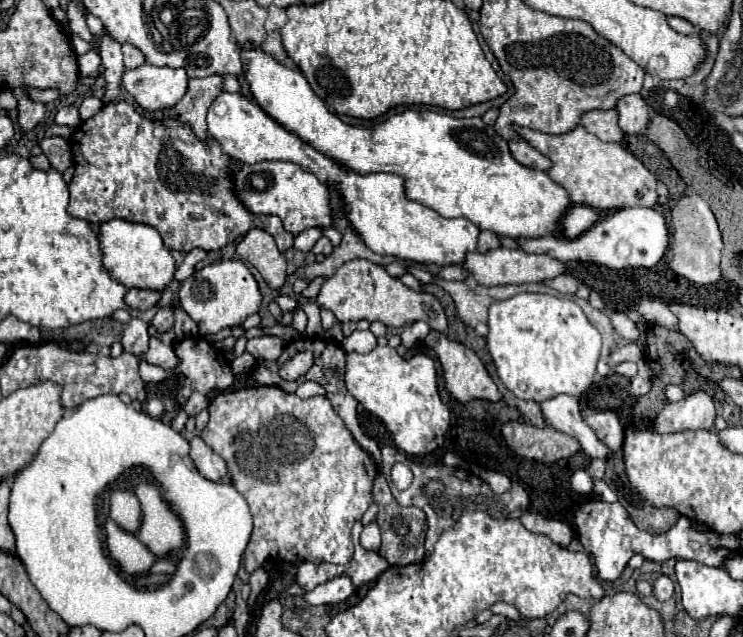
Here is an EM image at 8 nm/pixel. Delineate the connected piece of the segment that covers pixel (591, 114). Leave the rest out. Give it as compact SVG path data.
M588 110L580 116L580 124L604 142L620 142L624 138L614 110Z

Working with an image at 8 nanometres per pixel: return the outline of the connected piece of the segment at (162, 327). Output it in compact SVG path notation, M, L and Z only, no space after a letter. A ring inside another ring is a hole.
M162 308L156 312L156 316L152 318L152 326L158 330L158 332L168 332L174 324L174 312L172 308Z

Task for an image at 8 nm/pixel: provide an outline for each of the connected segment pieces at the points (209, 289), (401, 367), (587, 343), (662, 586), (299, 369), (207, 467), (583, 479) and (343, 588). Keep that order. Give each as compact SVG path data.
M224 260L204 266L202 270L194 272L180 288L180 308L198 324L202 336L218 334L222 328L242 324L248 316L260 310L260 304L262 294L258 284L248 266L240 260Z
M376 346L368 354L350 352L350 354L346 354L346 376L344 376L344 380L346 380L346 388L350 390L350 394L354 394L354 398L370 414L380 418L384 422L384 426L390 428L392 440L398 446L398 450L402 450L410 456L424 456L424 454L430 454L438 448L440 436L444 442L444 434L450 426L450 410L440 400L438 384L436 384L436 366L434 366L434 360L430 356L416 354L412 358L402 358L390 346Z
M516 294L490 306L488 328L490 332L486 336L486 342L498 368L498 376L518 398L544 402L558 394L582 394L594 382L602 346L600 332L588 322L582 308L574 300L556 298L552 294Z
M660 576L654 582L654 596L658 600L668 600L672 594L674 594L674 582L668 576Z
M298 352L294 358L290 358L288 362L282 364L282 378L284 380L298 380L300 376L304 376L310 366L314 364L314 356L312 352Z
M202 438L190 440L190 458L192 458L196 470L208 480L220 482L228 472L224 458L220 454L216 454Z
M576 470L572 476L570 476L570 488L576 492L576 494L582 494L582 496L588 496L592 492L592 478L586 470Z
M340 574L328 582L324 582L322 586L316 586L314 590L306 592L304 598L308 604L338 604L342 600L346 600L350 594L354 592L354 584L350 580L348 574Z

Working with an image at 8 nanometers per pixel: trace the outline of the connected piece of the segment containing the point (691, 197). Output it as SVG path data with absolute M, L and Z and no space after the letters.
M684 194L670 208L670 228L672 228L672 258L668 268L696 284L714 284L720 280L720 250L722 238L716 218L710 206L698 194Z

